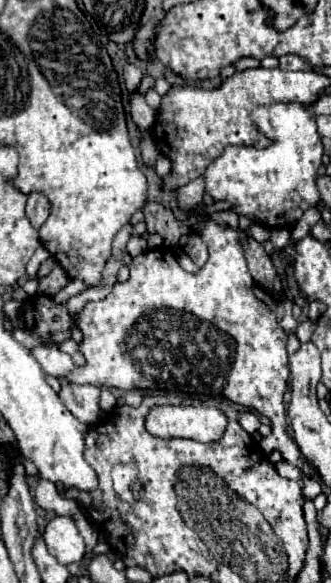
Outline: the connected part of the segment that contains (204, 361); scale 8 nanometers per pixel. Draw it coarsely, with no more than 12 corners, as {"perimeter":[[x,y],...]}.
{"perimeter":[[197,220],[209,260],[133,258],[79,312],[73,384],[215,396],[287,430],[287,334],[245,232]]}

